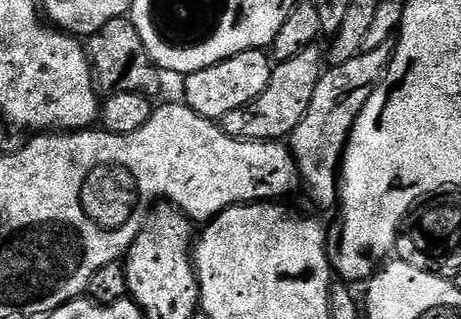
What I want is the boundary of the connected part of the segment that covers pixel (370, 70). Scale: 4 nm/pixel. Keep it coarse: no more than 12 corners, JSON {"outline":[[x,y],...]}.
{"outline":[[385,44],[331,65],[289,144],[302,188],[336,208],[343,152],[383,83]]}

